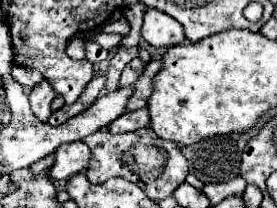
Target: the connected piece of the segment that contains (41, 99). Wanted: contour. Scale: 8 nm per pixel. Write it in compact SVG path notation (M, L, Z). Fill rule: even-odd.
M43 80L41 84L37 84L31 94L29 94L29 102L31 102L31 110L35 114L37 120L41 122L47 122L49 116L51 116L51 102L57 94L53 92L53 88L49 86L47 80Z

